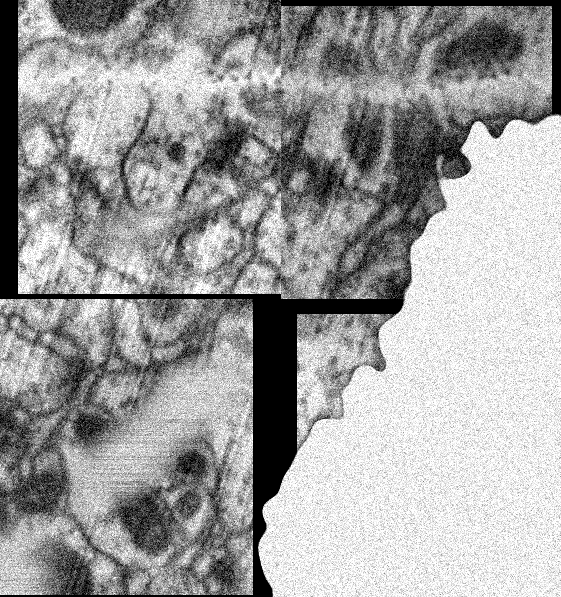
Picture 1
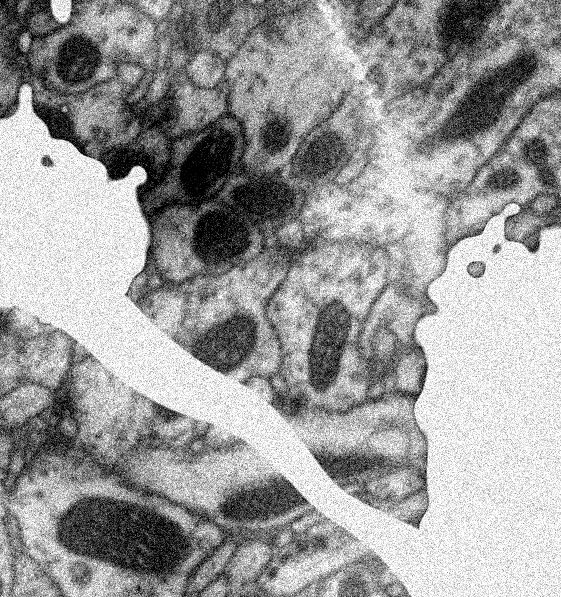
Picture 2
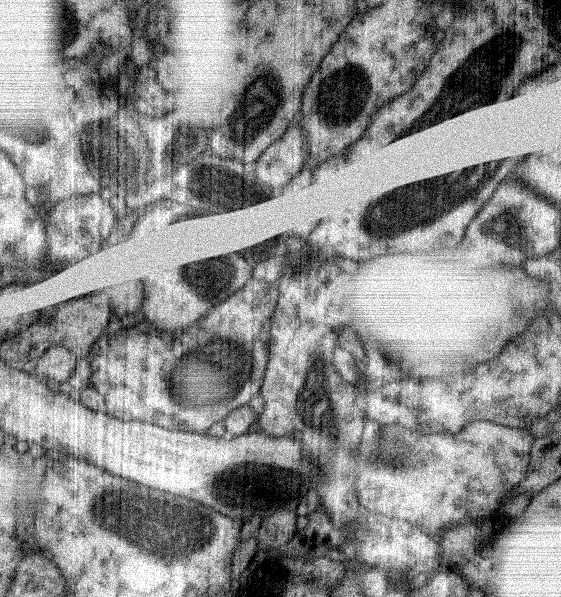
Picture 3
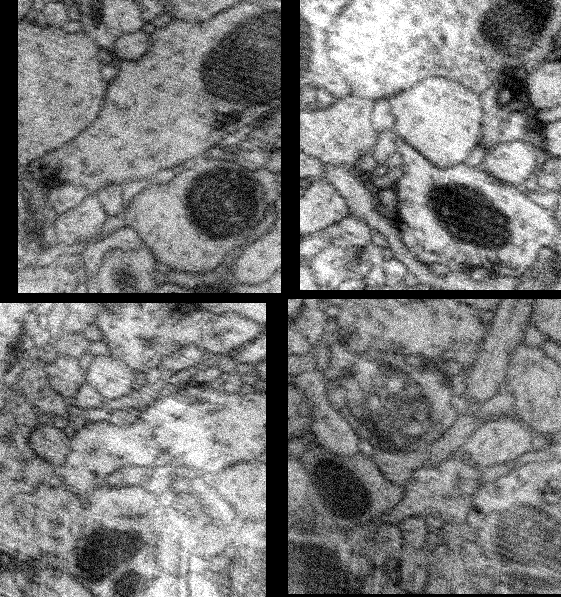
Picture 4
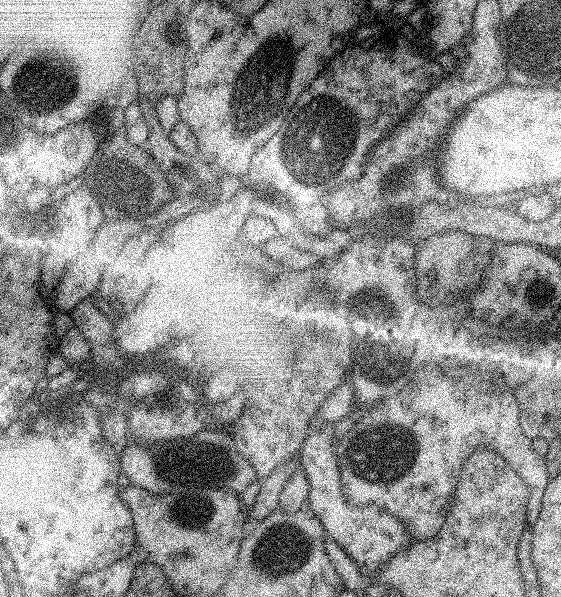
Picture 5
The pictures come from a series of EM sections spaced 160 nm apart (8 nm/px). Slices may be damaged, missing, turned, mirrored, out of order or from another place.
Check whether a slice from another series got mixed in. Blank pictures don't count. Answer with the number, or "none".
4

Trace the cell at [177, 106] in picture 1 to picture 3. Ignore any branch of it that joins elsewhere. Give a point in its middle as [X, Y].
[184, 384]

